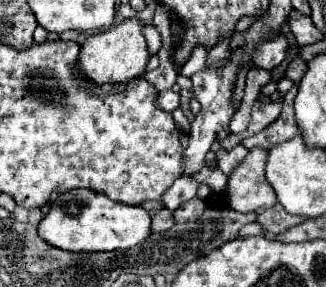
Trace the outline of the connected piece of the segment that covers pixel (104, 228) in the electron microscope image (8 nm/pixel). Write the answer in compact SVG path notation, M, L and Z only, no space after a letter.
M76 189L54 199L48 215L38 225L38 235L48 245L74 253L130 249L150 235L150 213L140 205L124 205L90 189Z

